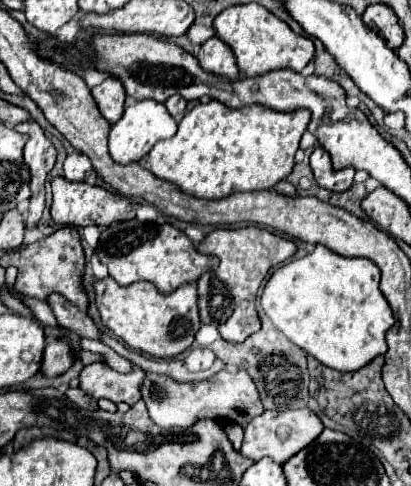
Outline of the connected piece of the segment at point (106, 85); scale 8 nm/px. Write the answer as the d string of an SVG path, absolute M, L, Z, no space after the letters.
M106 78L102 84L92 88L92 96L98 104L100 114L110 122L116 124L124 112L124 86L116 78Z

